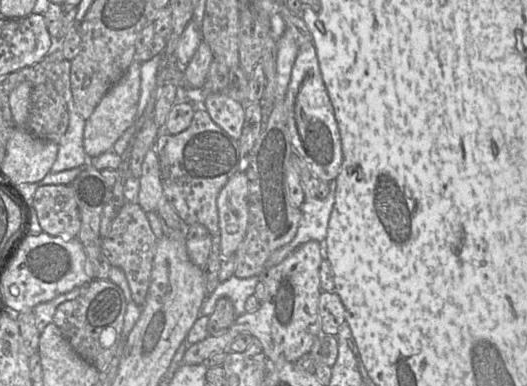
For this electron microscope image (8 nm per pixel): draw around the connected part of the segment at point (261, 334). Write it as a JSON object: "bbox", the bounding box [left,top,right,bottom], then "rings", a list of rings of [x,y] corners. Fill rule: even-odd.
{"bbox":[182,240,326,367],"rings":[[[311,240],[299,246],[278,265],[267,268],[260,275],[260,280],[266,286],[263,302],[254,311],[237,316],[226,329],[188,345],[182,363],[206,364],[207,359],[214,353],[230,351],[230,343],[241,333],[249,333],[259,341],[270,367],[287,362],[294,363],[301,356],[308,354],[315,339],[326,335],[321,331],[318,310],[321,293],[319,270],[324,258],[324,242]]]}

